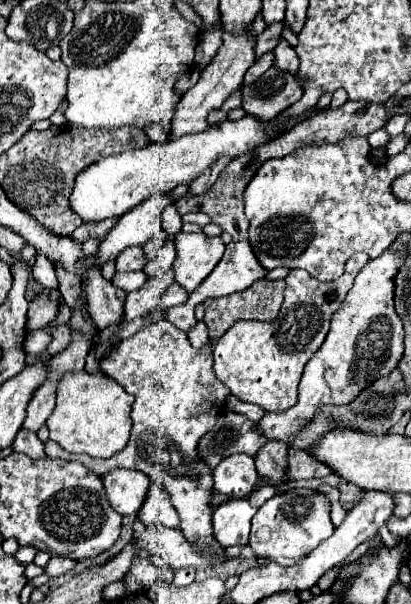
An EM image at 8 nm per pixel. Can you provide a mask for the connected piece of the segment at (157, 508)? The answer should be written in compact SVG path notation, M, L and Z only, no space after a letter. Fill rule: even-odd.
M151 480L151 484L149 484L147 498L139 510L139 520L143 524L163 524L167 528L179 526L177 510L173 508L169 494L157 480Z

